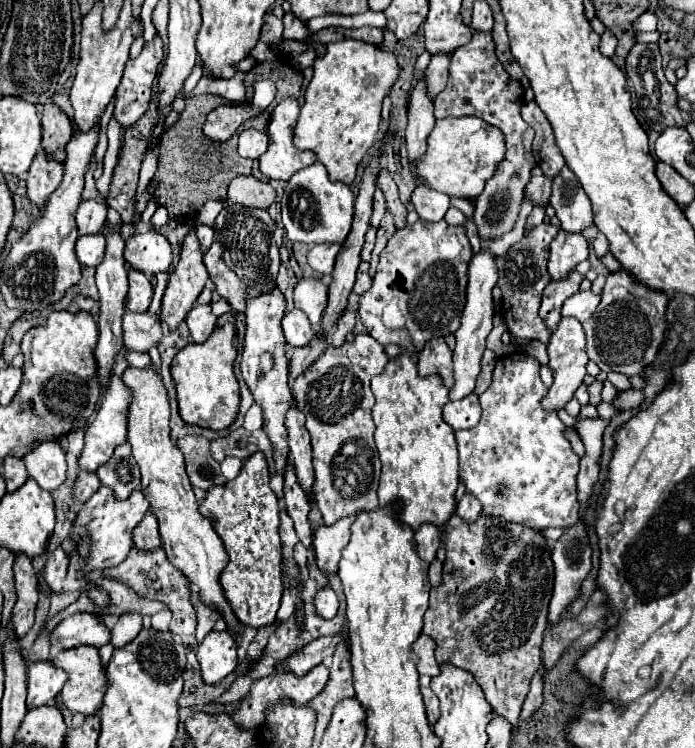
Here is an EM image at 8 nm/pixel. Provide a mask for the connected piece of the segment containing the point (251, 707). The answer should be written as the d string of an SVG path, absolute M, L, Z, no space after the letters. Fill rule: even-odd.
M320 664L318 668L314 668L314 670L310 672L310 676L304 676L304 678L298 678L298 676L294 678L294 676L290 676L288 672L278 672L278 674L260 678L260 680L256 680L256 682L252 684L252 690L250 690L248 698L242 700L240 708L232 714L232 718L236 720L236 724L242 724L242 728L256 730L256 728L260 728L260 726L266 722L266 712L268 712L276 702L280 702L280 700L292 700L294 704L300 704L300 706L302 706L302 704L310 702L316 694L322 692L322 688L326 686L328 678L330 678L330 670L328 670L328 666L324 666L324 664Z

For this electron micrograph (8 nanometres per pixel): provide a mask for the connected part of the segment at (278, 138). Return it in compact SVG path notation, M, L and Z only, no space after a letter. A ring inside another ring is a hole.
M294 98L282 100L270 118L268 136L270 146L260 156L260 170L270 180L290 180L300 168L316 162L314 152L298 150L292 142L292 130L300 114L300 104Z

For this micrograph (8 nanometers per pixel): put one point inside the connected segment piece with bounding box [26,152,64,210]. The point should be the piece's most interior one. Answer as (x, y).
(45, 176)

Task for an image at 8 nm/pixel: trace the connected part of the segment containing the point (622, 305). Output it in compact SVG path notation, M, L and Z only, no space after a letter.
M626 270L612 272L606 280L602 302L598 304L594 316L584 324L586 340L588 340L588 358L600 366L604 372L622 372L626 376L640 374L644 366L652 364L658 354L658 348L664 342L666 334L666 292L652 290L636 276Z

